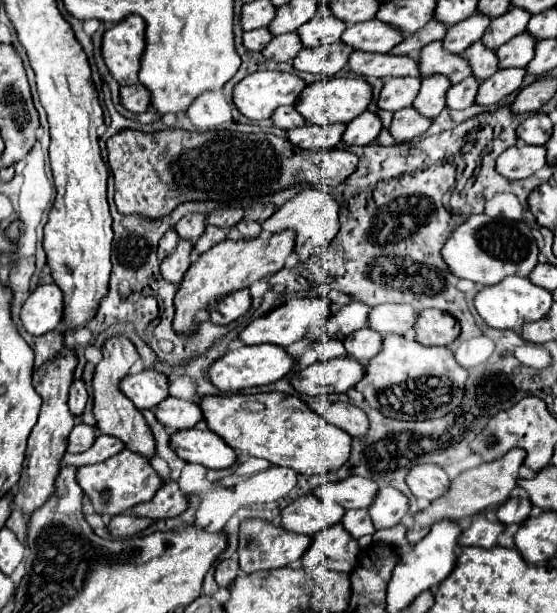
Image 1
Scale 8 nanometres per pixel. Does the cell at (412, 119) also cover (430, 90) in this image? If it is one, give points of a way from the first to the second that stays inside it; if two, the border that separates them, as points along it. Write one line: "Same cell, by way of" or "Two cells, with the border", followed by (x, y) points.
Two cells, with the border (413, 104), (415, 106), (415, 109), (419, 110), (419, 113), (423, 113), (424, 116), (430, 117), (434, 120)

